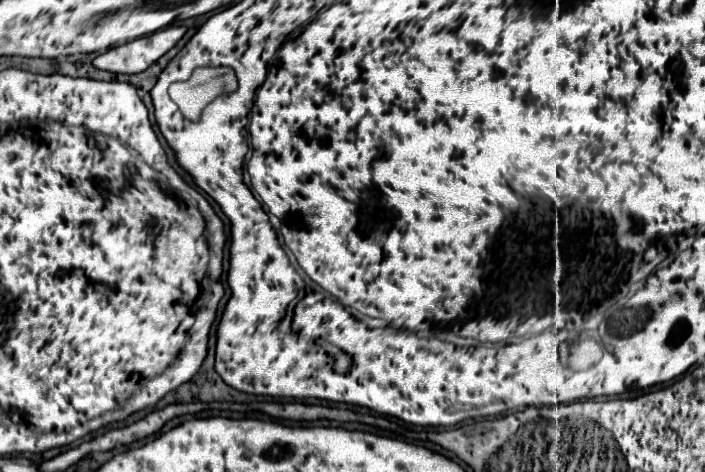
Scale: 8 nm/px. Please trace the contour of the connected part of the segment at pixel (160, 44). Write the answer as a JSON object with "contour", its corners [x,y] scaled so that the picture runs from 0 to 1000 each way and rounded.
{"contour":[[[241,55],[213,76],[187,85],[176,97],[159,102],[136,119],[130,136],[139,148],[153,148],[162,157],[196,157],[204,153],[213,136],[218,136],[227,119],[233,119],[241,102],[247,102],[261,72],[261,55]]]}

